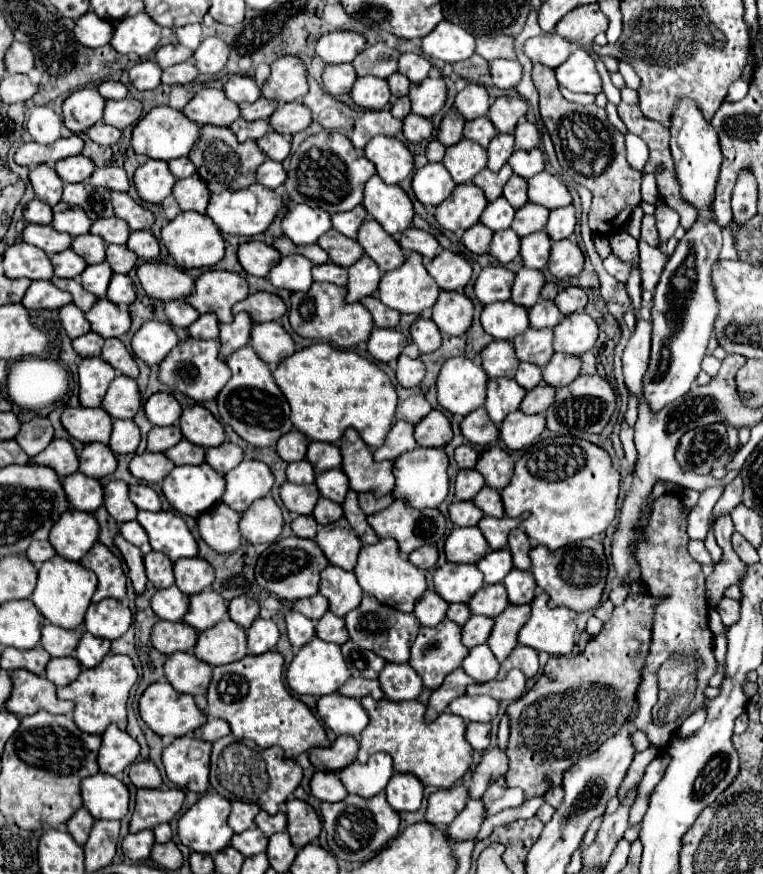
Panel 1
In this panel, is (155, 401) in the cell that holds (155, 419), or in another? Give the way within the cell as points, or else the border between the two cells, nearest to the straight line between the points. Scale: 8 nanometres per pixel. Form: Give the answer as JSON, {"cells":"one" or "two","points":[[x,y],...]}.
{"cells":"one","points":[[153,410]]}

